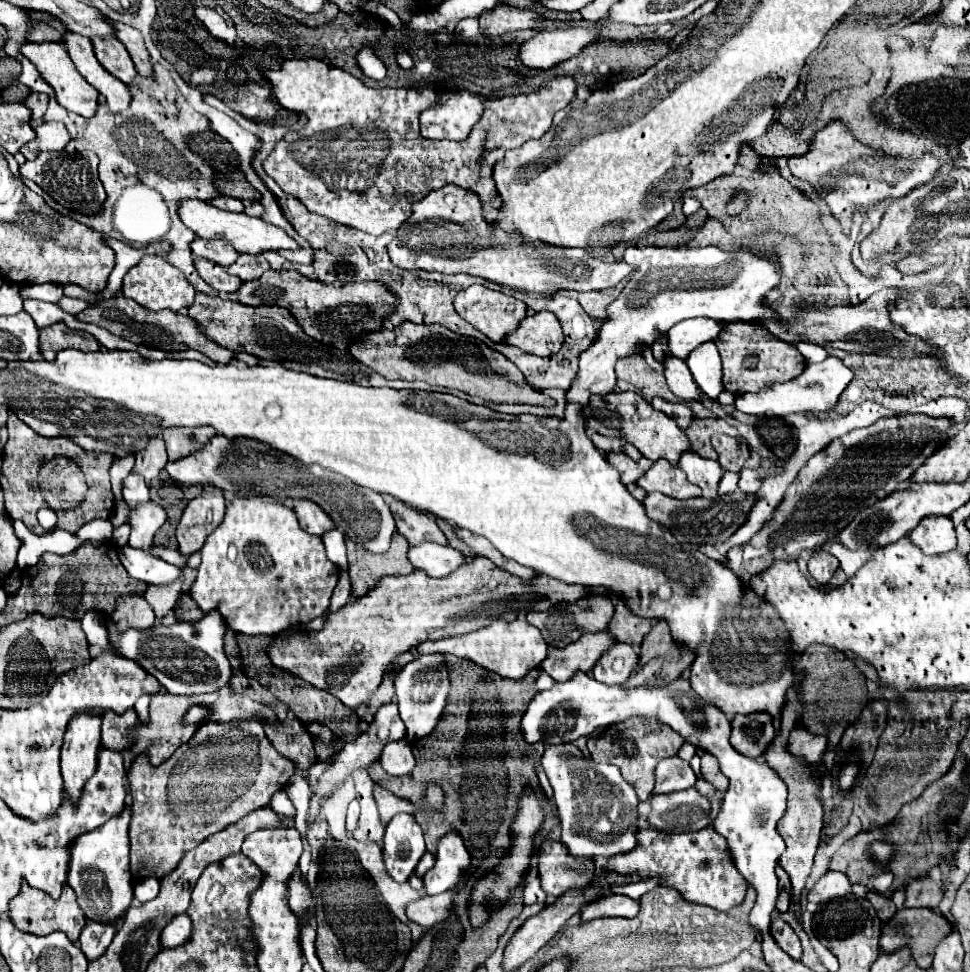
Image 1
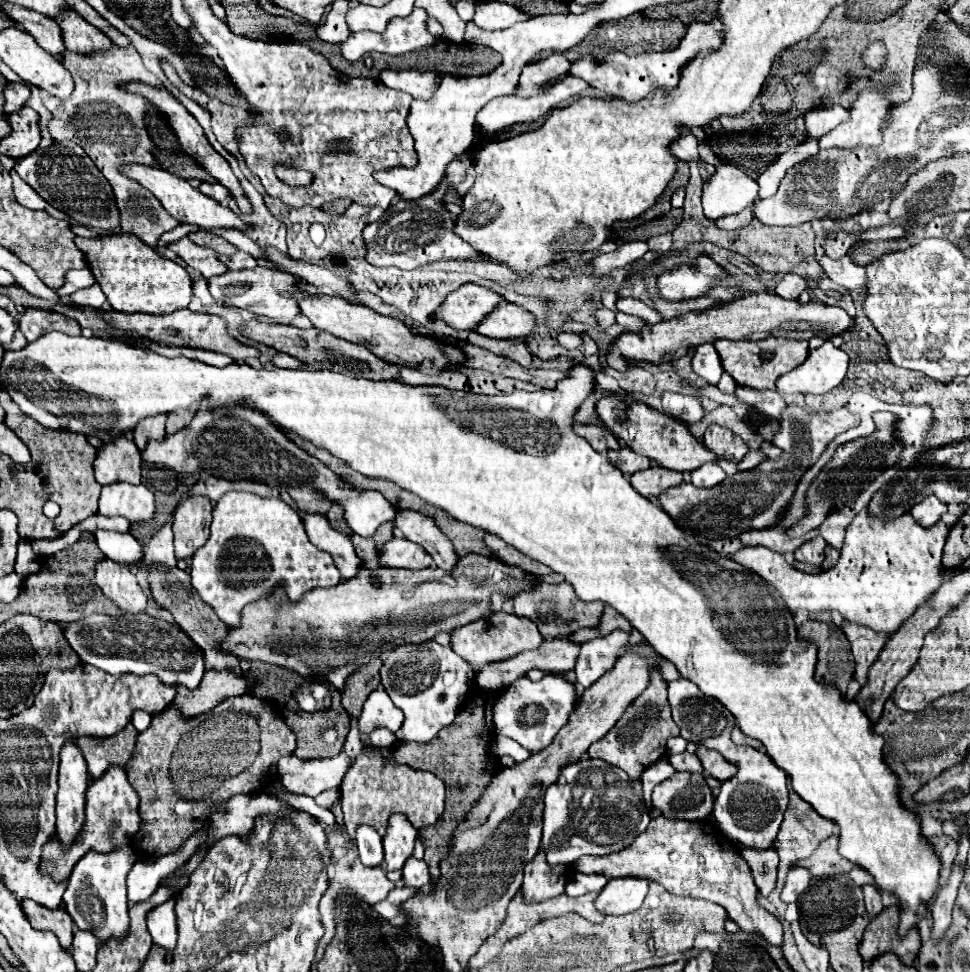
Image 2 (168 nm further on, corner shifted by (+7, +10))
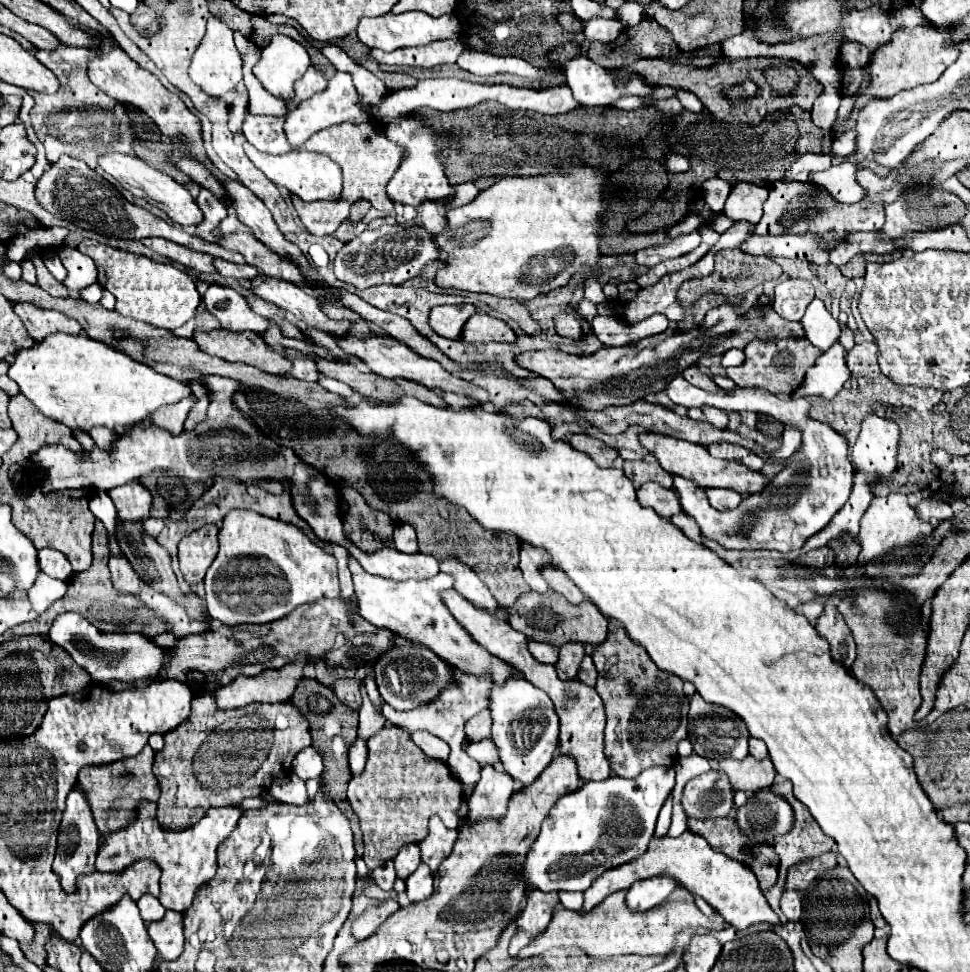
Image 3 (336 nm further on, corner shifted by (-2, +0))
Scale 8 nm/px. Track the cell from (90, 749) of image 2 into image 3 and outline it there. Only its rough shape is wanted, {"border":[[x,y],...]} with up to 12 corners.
{"border":[[153,748],[109,766],[85,766],[101,836],[133,820],[141,798],[157,802]]}

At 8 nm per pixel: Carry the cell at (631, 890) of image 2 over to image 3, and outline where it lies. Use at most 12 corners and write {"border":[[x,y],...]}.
{"border":[[667,876],[639,880],[627,890],[629,910],[651,910],[677,888]]}

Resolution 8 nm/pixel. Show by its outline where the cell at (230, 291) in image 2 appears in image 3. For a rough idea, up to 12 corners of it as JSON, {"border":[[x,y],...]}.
{"border":[[211,284],[205,308],[233,332],[265,332],[271,322],[249,310],[245,296]]}

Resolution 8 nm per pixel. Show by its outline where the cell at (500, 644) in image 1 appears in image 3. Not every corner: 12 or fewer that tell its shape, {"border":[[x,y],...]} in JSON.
{"border":[[527,640],[533,658],[543,664],[555,664],[557,646]]}

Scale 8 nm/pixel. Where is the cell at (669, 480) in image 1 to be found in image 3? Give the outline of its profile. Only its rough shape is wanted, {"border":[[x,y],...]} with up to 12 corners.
{"border":[[647,482],[637,490],[641,506],[663,518],[681,512],[677,490]]}

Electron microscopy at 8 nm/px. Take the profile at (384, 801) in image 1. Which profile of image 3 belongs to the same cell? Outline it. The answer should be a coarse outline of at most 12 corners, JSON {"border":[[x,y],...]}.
{"border":[[397,726],[367,740],[347,800],[367,868],[459,826],[461,782]]}

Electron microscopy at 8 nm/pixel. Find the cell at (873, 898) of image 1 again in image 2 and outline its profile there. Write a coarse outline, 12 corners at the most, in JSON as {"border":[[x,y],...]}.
{"border":[[870,884],[862,886],[868,914],[882,912],[880,892]]}

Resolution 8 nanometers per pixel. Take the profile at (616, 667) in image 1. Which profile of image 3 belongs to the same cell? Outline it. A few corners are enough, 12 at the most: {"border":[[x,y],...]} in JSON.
{"border":[[591,656],[583,658],[577,680],[595,686],[597,668]]}

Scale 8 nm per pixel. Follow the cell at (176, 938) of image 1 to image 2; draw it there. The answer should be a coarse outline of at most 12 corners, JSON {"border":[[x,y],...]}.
{"border":[[174,898],[148,912],[156,946],[176,946]]}

